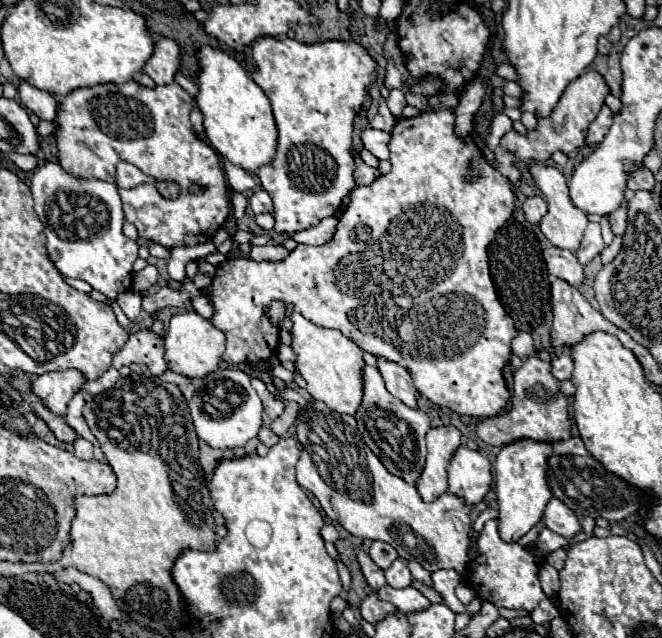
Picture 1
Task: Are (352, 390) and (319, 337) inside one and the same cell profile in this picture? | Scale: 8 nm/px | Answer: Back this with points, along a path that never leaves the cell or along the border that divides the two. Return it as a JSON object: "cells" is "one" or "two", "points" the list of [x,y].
{"cells":"one","points":[[337,363]]}

